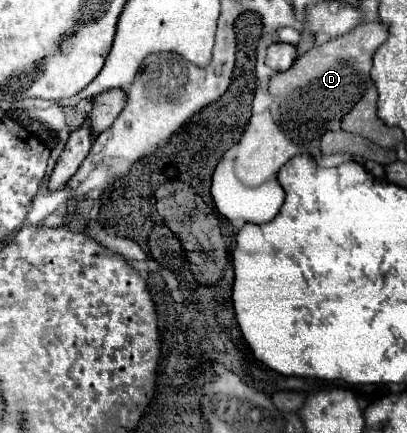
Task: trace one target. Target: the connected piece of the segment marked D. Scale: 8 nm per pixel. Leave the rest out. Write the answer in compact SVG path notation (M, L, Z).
M380 21L362 23L348 35L322 43L320 47L314 47L308 53L300 55L288 71L280 71L270 79L270 113L276 125L292 143L308 149L326 131L338 127L342 117L372 87L372 55L376 47L386 41L386 35L386 27Z

